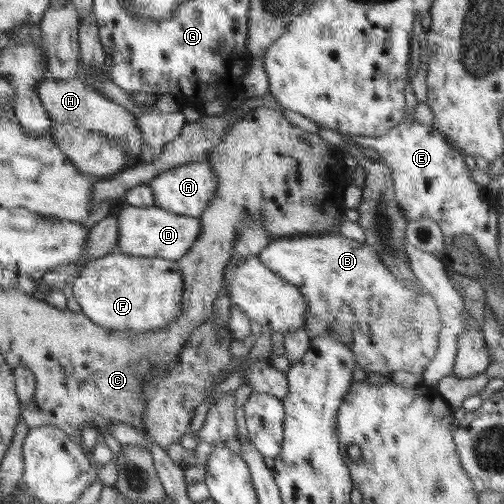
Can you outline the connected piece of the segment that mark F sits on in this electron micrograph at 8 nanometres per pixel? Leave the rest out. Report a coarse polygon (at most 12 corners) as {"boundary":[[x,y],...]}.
{"boundary":[[108,253],[73,280],[108,330],[156,332],[181,313],[177,261]]}

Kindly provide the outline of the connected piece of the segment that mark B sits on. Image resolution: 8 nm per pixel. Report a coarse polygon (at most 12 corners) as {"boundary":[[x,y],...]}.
{"boundary":[[272,240],[259,259],[366,373],[423,374],[442,319],[366,242]]}

